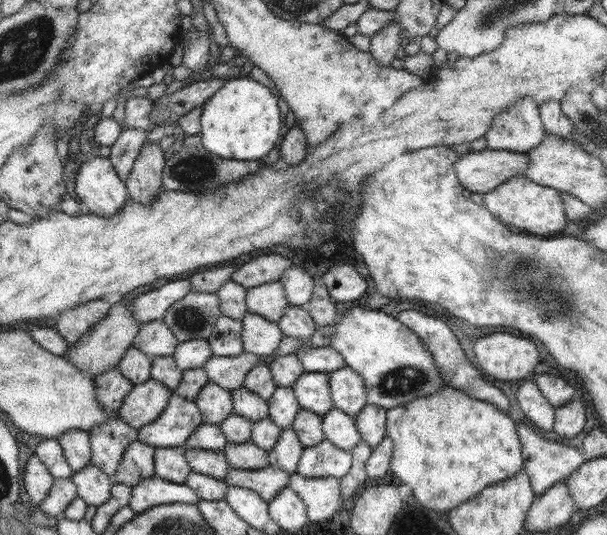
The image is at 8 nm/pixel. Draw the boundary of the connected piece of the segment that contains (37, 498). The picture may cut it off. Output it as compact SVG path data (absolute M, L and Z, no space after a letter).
M32 455L25 463L23 486L29 493L32 503L41 504L49 496L55 480L55 477L38 456Z

